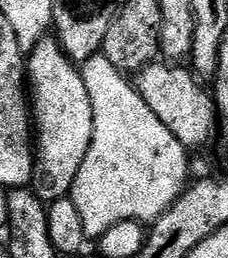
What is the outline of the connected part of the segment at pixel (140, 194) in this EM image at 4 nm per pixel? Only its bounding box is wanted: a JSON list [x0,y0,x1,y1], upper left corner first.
[75,55,190,239]

